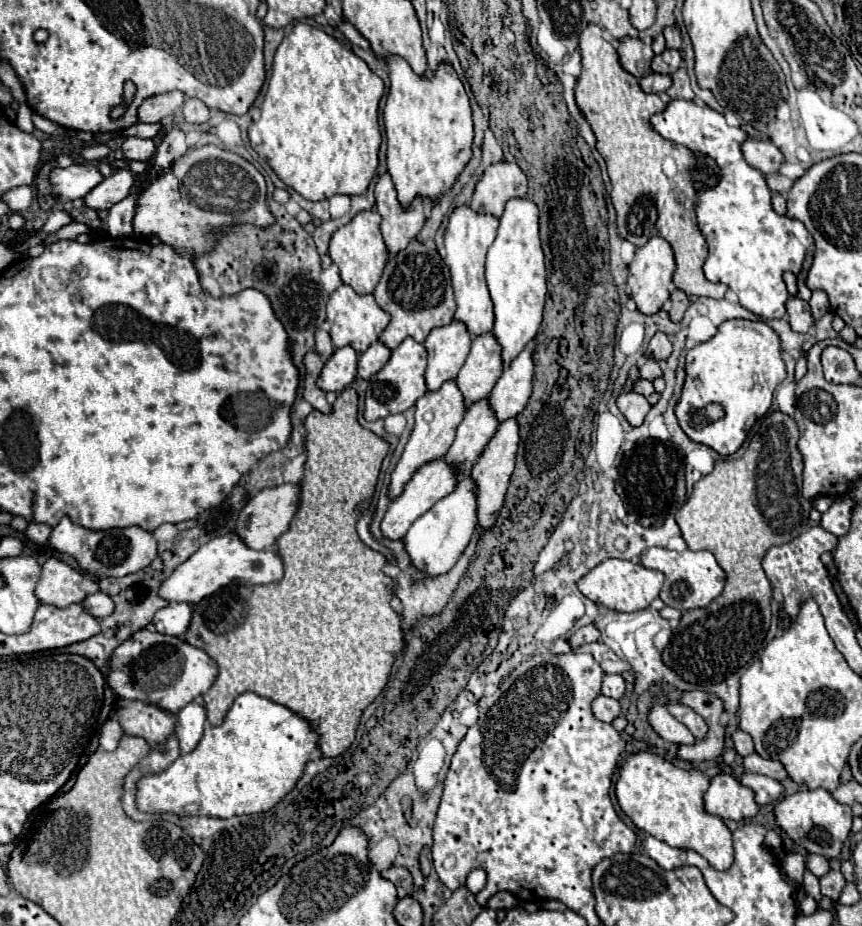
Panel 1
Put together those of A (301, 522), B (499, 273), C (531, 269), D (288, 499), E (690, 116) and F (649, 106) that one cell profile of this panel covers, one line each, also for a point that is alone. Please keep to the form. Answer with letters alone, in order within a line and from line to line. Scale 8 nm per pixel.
A
B C
D
E
F

